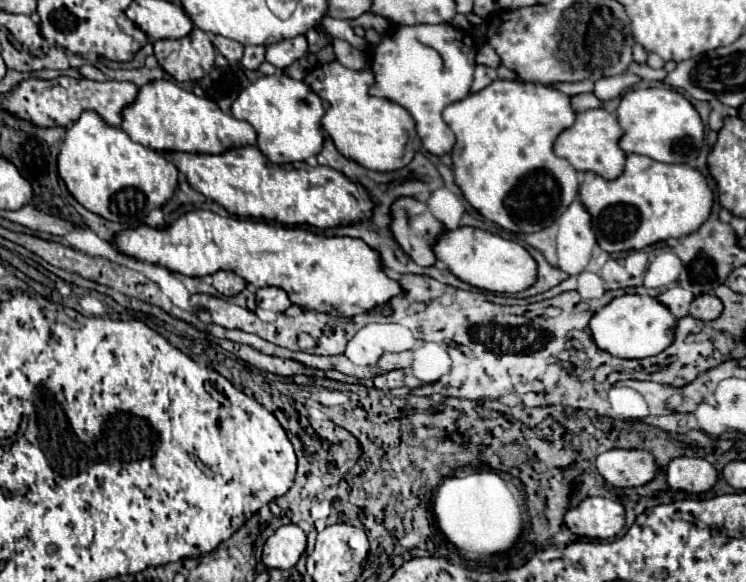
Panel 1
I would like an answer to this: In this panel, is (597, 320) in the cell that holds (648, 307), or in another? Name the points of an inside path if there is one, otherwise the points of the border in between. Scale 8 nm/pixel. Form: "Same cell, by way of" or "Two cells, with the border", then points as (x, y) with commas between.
Same cell, by way of (631, 317), (616, 310)

